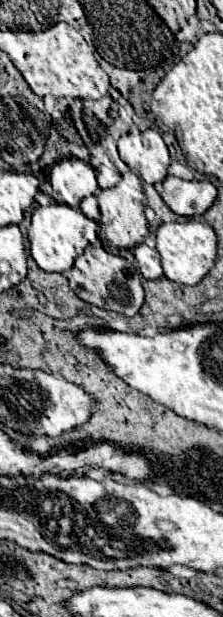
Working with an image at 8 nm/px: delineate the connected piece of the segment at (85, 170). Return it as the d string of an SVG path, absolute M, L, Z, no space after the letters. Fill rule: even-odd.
M62 158L56 162L50 172L50 184L52 198L58 204L68 204L72 208L98 190L94 168L78 158Z

